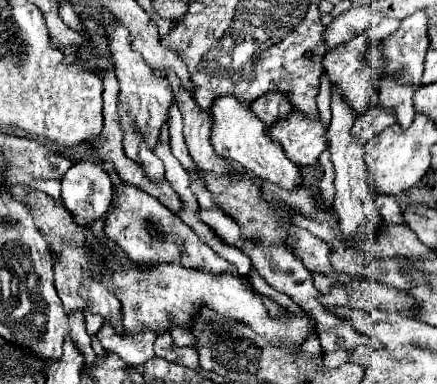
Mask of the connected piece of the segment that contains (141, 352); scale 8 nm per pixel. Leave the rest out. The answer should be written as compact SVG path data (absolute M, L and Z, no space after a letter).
M102 324L98 338L104 350L118 354L130 366L140 366L154 358L152 346L156 342L156 334L150 334L150 330L140 330L138 334L114 334L110 326Z

